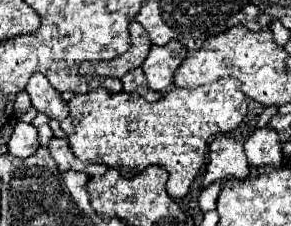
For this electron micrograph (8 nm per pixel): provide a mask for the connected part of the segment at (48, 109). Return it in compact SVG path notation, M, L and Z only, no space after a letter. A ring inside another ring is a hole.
M33 73L25 91L29 93L31 105L37 111L45 113L49 119L63 121L67 117L67 113L69 113L67 103L61 99L61 93L57 89L53 89L53 85L47 81L45 75Z

